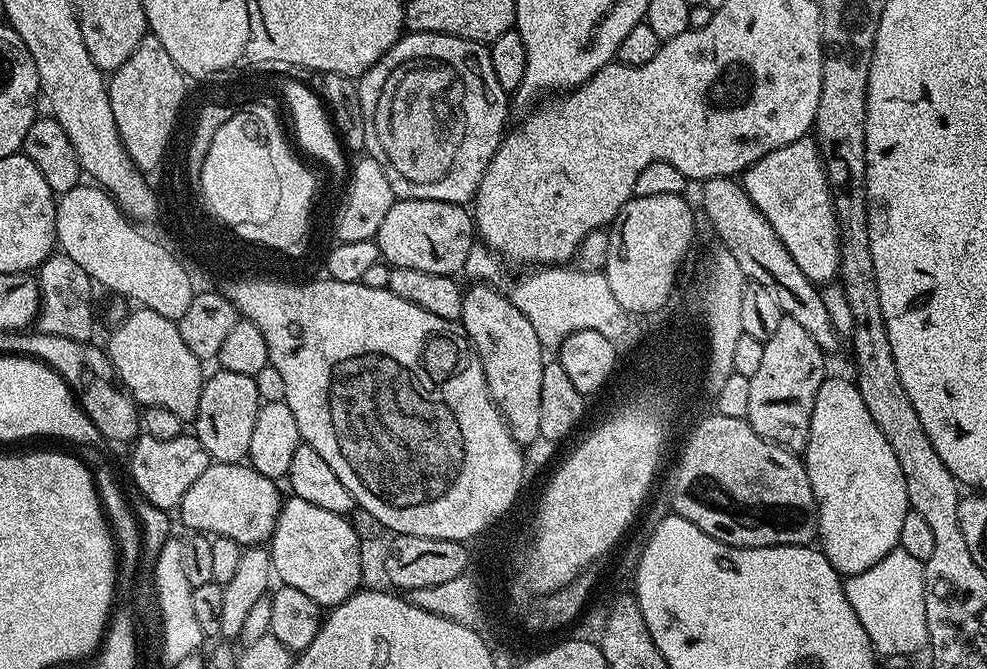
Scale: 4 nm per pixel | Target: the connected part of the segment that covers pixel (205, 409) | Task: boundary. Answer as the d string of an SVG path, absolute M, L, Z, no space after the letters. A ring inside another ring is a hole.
M216 370L213 376L211 373L205 379L194 421L194 435L215 463L239 464L247 457L254 418L258 418L261 403L254 376Z

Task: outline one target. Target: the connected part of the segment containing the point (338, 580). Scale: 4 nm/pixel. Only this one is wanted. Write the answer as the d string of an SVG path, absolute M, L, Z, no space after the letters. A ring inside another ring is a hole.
M289 495L281 503L280 517L272 531L270 551L275 579L283 586L294 586L314 598L321 609L337 608L346 598L361 591L364 560L360 557L362 541L352 529L348 516L330 514L322 506L313 506L302 498Z

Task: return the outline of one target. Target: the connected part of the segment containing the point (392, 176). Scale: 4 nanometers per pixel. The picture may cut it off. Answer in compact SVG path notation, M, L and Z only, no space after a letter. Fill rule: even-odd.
M408 32L401 35L396 45L389 50L378 62L374 62L374 66L370 66L370 70L359 77L358 87L360 90L360 101L362 102L362 114L364 115L364 147L367 155L374 158L374 162L378 162L378 166L382 166L382 171L386 174L386 179L392 187L393 197L401 200L437 200L438 202L450 202L451 204L467 205L469 201L475 197L478 186L482 182L482 174L486 174L486 166L490 166L490 162L494 158L494 154L498 150L498 146L504 141L506 135L506 127L504 123L508 120L508 100L510 104L509 93L502 90L502 85L498 82L498 77L494 74L494 62L490 62L490 47L487 43L478 40L467 40L466 38L458 38L450 34L442 34L441 32Z

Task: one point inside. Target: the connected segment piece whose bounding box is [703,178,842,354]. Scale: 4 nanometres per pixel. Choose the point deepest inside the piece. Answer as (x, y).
(742, 229)

